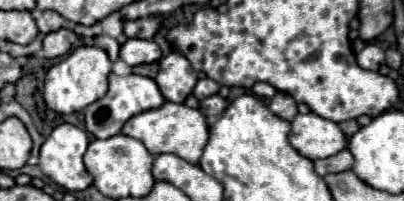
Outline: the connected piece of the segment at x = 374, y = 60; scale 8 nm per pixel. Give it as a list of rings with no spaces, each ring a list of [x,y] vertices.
[[[368,43],[360,53],[356,53],[356,61],[362,69],[370,69],[370,71],[378,71],[380,65],[384,63],[384,51],[374,45],[374,43]]]

